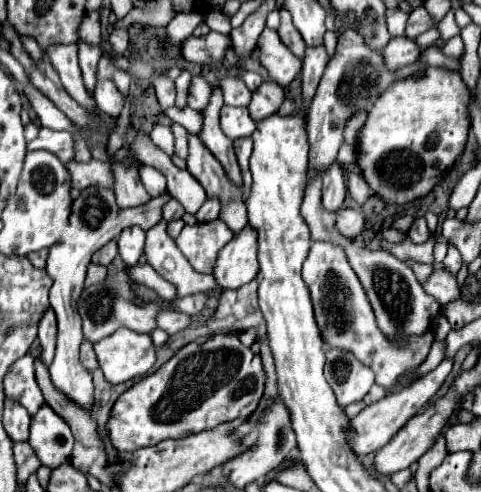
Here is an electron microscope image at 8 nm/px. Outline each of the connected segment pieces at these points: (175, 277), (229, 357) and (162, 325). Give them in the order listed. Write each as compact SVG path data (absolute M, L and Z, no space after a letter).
M166 220L156 224L146 232L146 258L148 264L170 284L176 286L176 298L184 298L196 292L222 294L224 288L218 286L212 274L198 274L184 254L178 250L176 242L166 234Z
M214 334L210 338L198 338L178 350L164 366L154 374L138 380L130 390L126 390L112 408L110 414L110 438L118 452L134 452L158 444L162 440L178 440L200 430L212 430L222 422L232 422L236 418L250 418L258 408L266 386L266 372L260 354L246 348L238 334Z
M160 310L156 314L156 326L160 330L164 330L166 334L176 334L178 330L186 328L186 326L192 326L188 314L182 314L182 312L168 312L168 310Z

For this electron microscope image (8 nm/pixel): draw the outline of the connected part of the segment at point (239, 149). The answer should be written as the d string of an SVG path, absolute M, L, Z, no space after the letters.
M240 138L234 142L234 150L236 150L236 158L240 164L240 170L246 172L248 170L248 160L252 154L252 138Z

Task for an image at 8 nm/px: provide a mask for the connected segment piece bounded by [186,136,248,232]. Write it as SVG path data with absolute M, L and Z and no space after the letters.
M190 136L190 156L186 164L188 172L192 172L192 176L206 190L208 198L220 200L220 220L226 222L234 232L240 232L248 224L242 188L228 178L224 166L212 156L210 150L206 150L206 146L196 136Z

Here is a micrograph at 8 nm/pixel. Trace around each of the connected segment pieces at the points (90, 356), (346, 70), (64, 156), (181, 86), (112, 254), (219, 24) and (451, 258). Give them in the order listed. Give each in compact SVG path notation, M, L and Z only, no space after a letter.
M82 342L82 346L80 346L80 362L82 362L82 366L84 366L86 370L90 370L90 372L94 372L94 370L98 368L96 354L94 354L90 342Z
M342 32L338 36L336 54L330 58L324 76L320 80L320 86L316 90L316 96L308 110L308 142L310 142L310 154L316 154L316 166L324 170L328 162L336 160L336 154L344 142L344 126L346 122L358 114L368 112L378 96L396 80L408 78L418 70L424 70L426 66L446 66L452 70L458 70L458 60L446 58L436 46L430 46L424 50L422 58L414 64L408 64L400 70L388 70L384 64L384 56L380 50L370 48L364 38L356 32Z
M40 128L36 140L28 142L28 150L48 150L58 156L60 162L68 162L74 158L74 140L68 132L54 132L48 128Z
M182 70L182 74L176 78L176 106L186 106L186 94L188 94L188 82L190 82L190 72Z
M112 240L98 250L98 264L108 266L116 258L116 254L118 254L118 244L116 244L116 240Z
M210 11L205 20L205 23L208 25L210 30L219 32L224 35L229 35L232 30L230 20L226 18L220 11Z
M448 246L448 256L444 258L444 268L448 272L452 272L452 276L458 274L458 270L462 268L462 258L460 258L460 252L454 248L454 246Z

